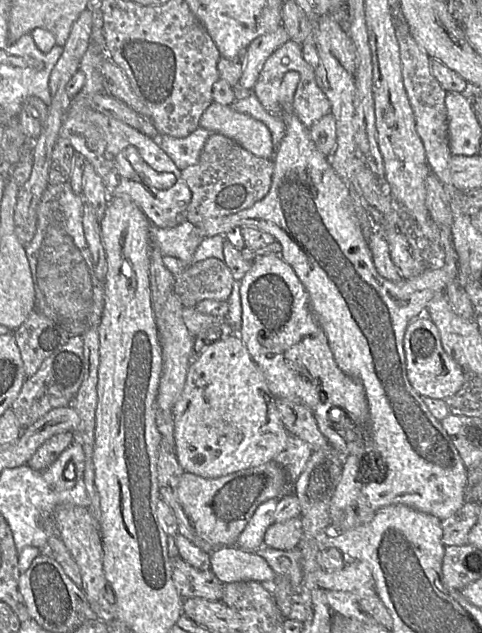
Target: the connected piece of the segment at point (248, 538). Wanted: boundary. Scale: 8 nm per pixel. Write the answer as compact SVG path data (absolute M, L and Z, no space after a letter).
M270 499L262 503L255 511L246 527L239 534L236 547L253 551L264 545L264 535L274 524L274 513L279 499Z

